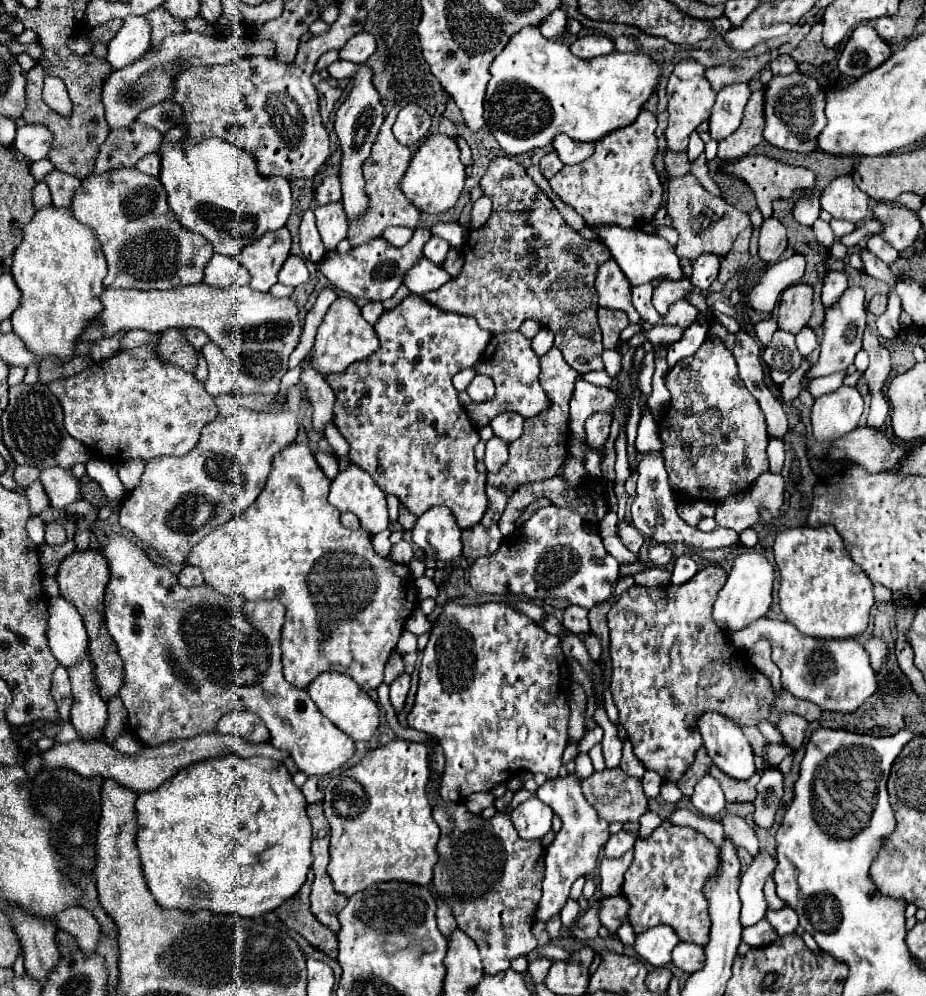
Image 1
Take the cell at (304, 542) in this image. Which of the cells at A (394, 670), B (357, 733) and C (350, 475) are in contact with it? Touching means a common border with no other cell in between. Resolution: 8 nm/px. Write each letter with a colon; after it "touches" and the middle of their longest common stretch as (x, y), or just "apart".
A: touches (385, 663)
B: touches (342, 675)
C: touches (329, 501)

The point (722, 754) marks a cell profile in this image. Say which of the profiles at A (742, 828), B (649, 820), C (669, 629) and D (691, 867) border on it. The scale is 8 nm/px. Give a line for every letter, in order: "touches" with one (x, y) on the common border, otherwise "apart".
A: apart
B: apart
C: touches (714, 713)
D: apart

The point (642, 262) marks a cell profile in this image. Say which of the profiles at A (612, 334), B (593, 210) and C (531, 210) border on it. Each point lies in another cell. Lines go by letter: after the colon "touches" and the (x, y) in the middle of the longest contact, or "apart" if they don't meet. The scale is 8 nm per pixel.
A: apart
B: touches (617, 224)
C: touches (605, 246)

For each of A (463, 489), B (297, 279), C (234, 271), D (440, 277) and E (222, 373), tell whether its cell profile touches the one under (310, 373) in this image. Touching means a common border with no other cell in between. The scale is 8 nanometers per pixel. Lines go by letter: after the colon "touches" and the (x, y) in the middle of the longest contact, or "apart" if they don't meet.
A: touches (334, 395)
B: apart
C: apart
D: apart
E: apart

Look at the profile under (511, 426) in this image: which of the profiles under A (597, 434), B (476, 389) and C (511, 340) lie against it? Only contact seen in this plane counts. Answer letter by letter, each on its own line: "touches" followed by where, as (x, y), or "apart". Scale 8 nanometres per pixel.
A: apart
B: apart
C: touches (504, 412)

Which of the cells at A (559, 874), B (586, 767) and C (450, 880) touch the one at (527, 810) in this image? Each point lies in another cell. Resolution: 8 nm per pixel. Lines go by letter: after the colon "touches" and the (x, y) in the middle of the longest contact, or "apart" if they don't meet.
A: touches (545, 804)
B: apart
C: touches (517, 833)

